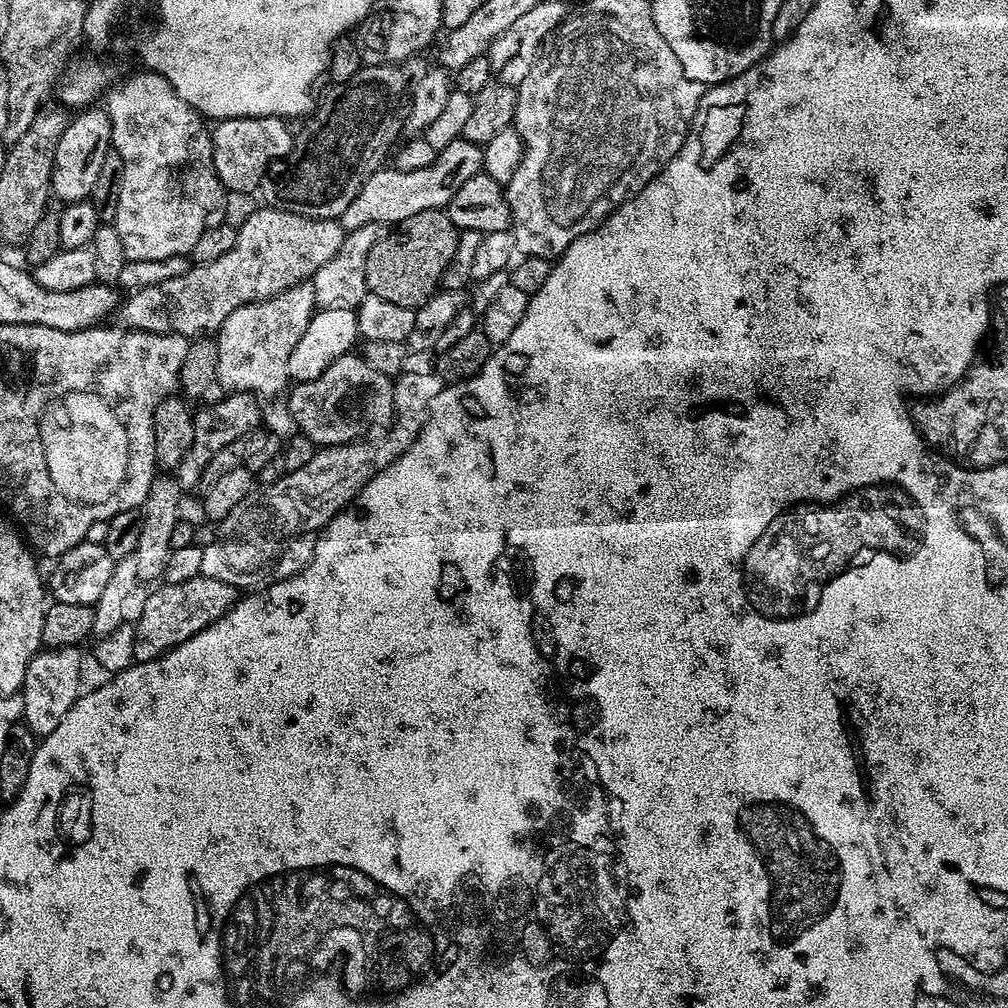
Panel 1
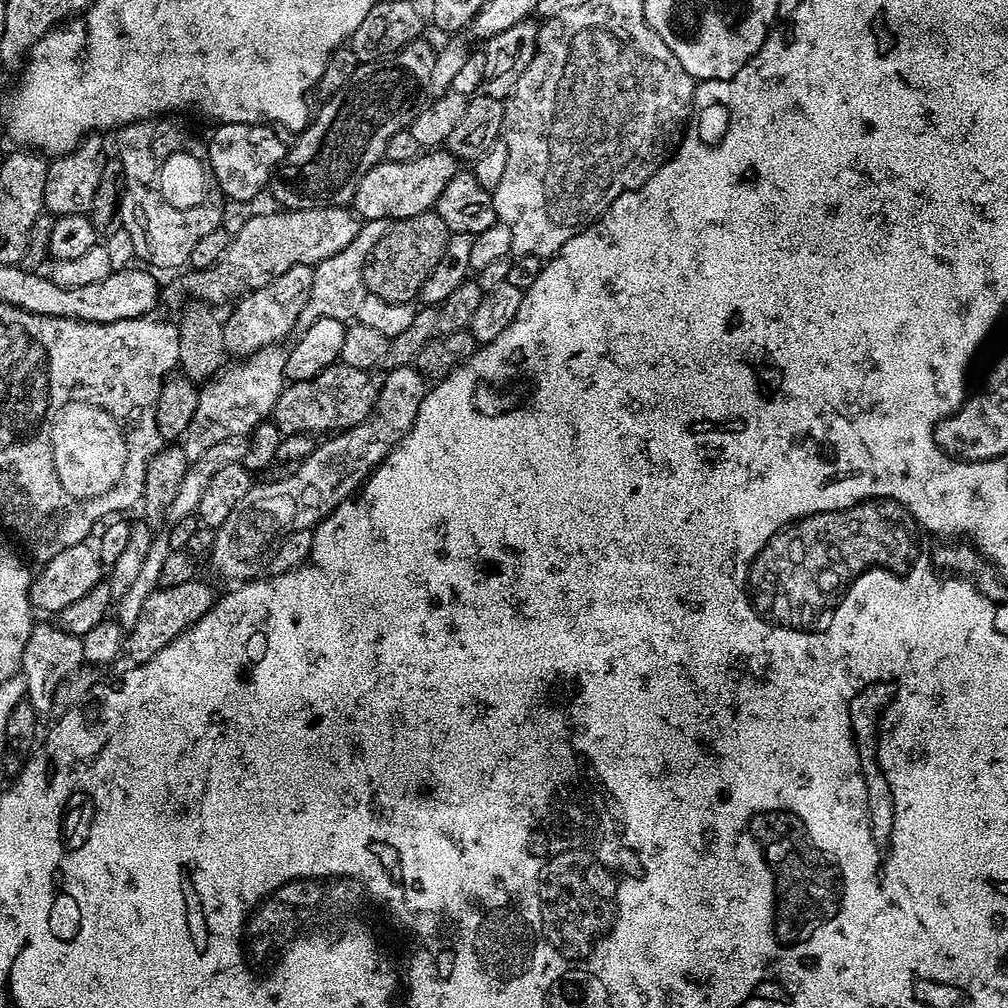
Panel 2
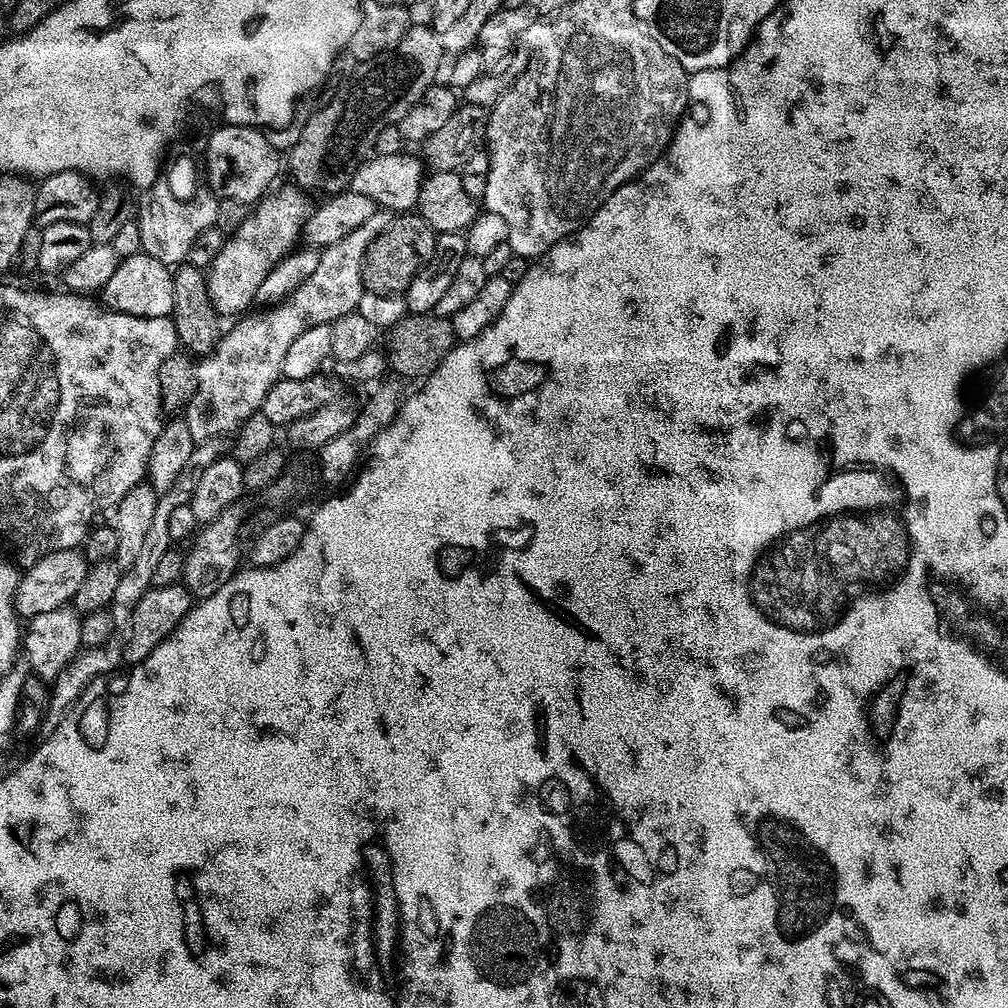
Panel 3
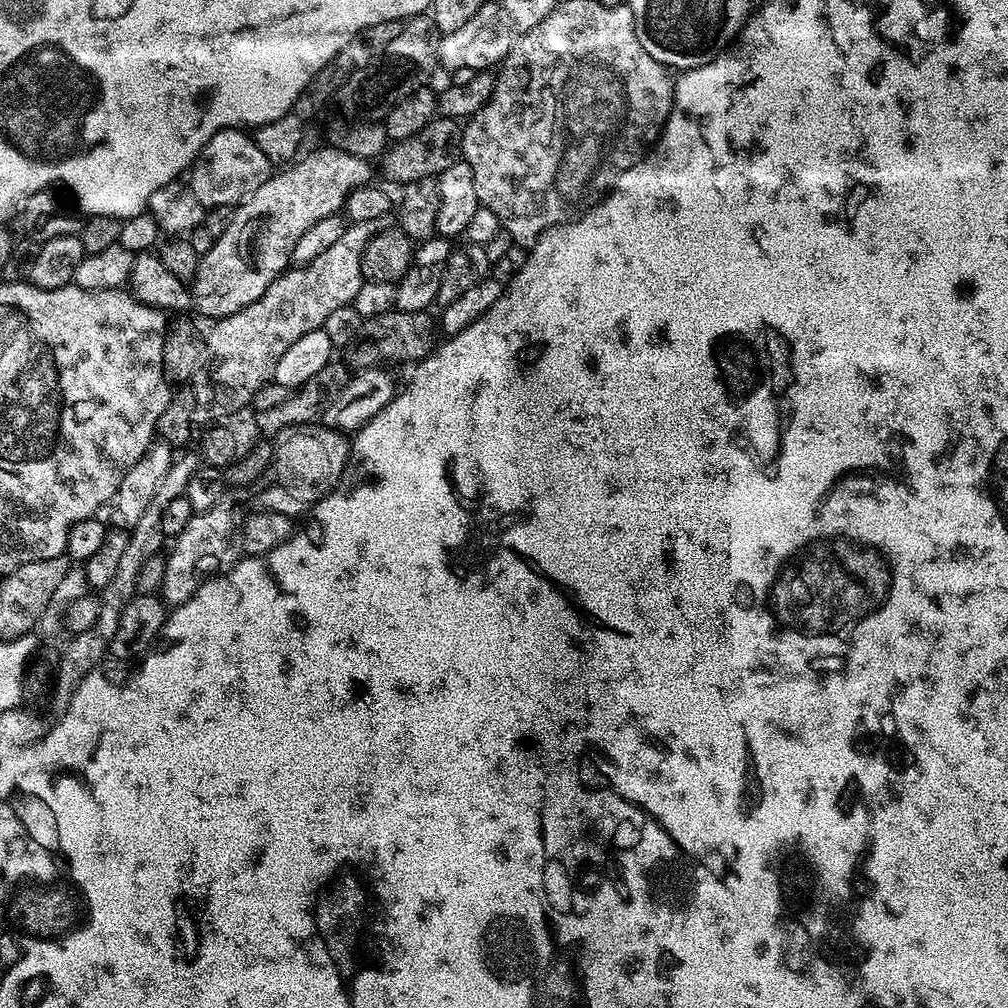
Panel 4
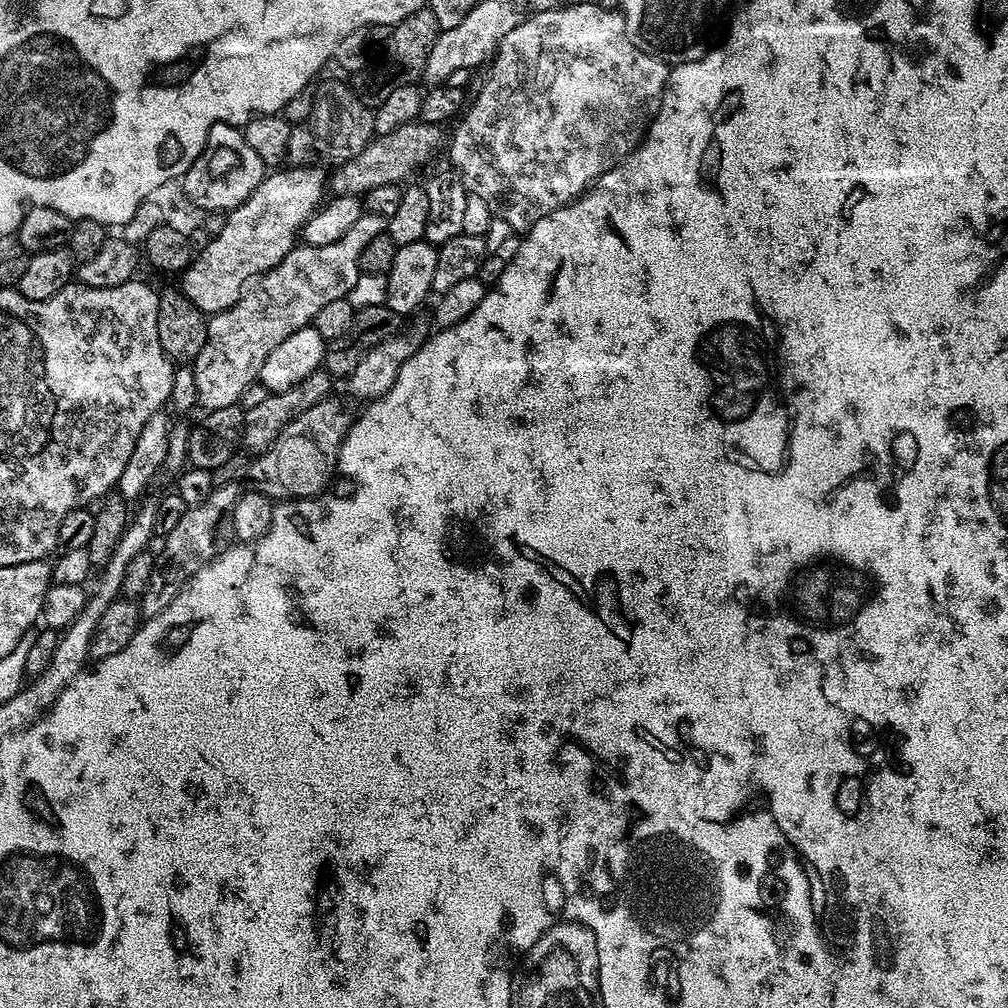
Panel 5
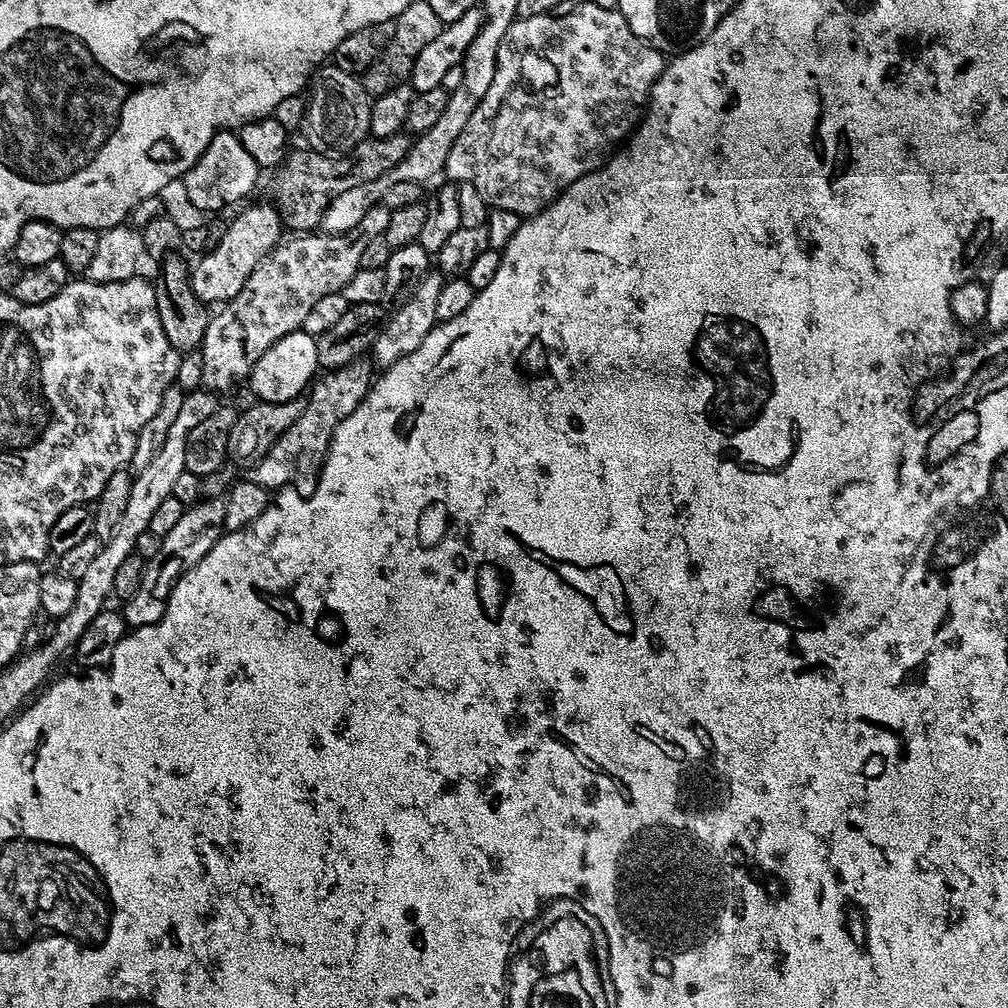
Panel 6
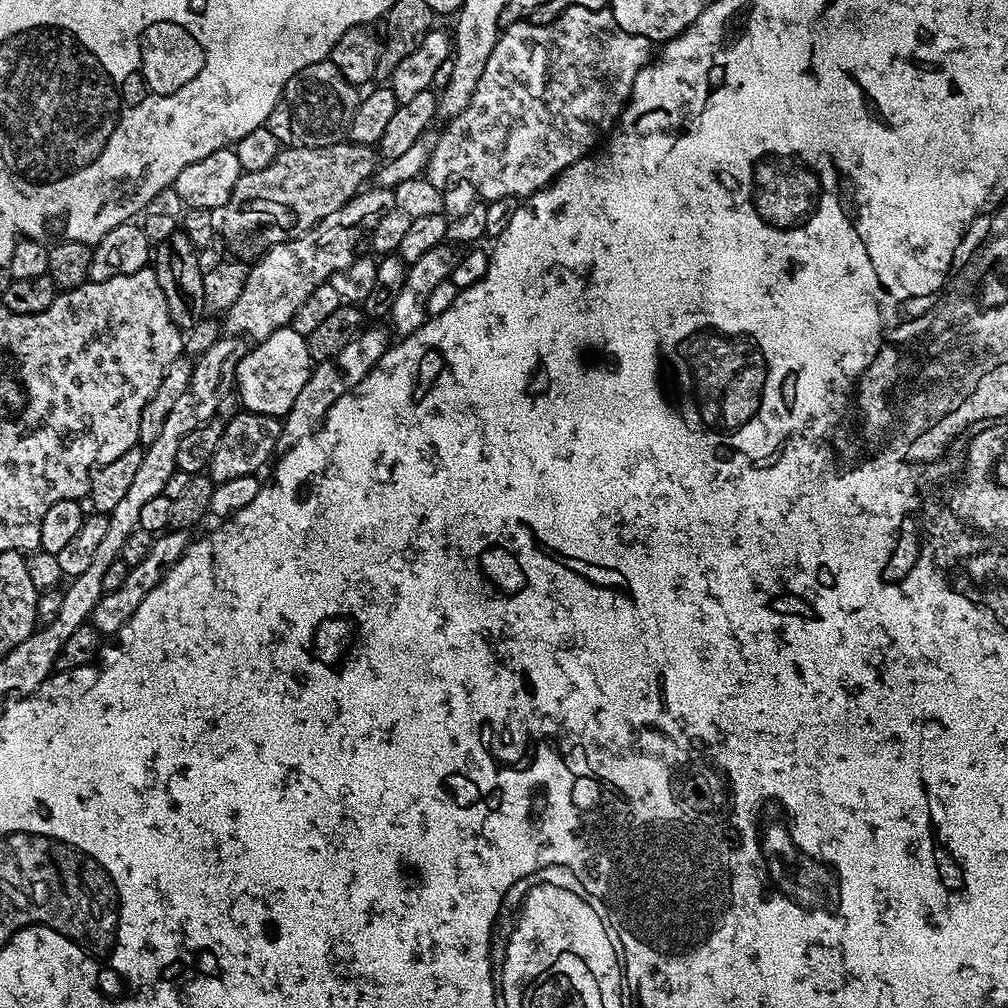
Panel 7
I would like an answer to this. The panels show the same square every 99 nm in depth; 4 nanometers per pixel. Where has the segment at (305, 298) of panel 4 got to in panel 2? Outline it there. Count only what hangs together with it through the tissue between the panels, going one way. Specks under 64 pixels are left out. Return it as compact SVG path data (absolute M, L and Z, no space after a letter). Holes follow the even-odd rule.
M364 220L360 225L358 234L338 254L330 254L321 264L313 267L314 282L310 286L310 294L302 306L302 310L296 319L296 328L303 330L322 318L334 318L335 320L351 321L358 314L358 306L362 306L364 291L364 279L362 270L366 266L366 258L370 250L374 250L374 242L386 234L389 221ZM283 343L271 344L237 359L236 364L225 363L220 371L199 389L197 406L189 422L187 439L182 447L191 462L199 458L210 446L218 446L226 438L248 436L252 429L271 417L286 377L284 367L288 361L288 348Z

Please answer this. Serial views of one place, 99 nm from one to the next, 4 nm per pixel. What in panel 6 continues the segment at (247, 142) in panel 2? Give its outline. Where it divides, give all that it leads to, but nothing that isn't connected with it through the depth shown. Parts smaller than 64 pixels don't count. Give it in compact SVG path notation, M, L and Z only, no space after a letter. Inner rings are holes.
M221 130L206 146L198 162L194 162L194 166L190 166L190 170L184 173L182 179L187 197L199 210L209 214L220 214L224 212L223 208L228 208L239 200L247 201L249 199L247 196L251 194L252 187L260 175L262 169L242 146L239 135L232 130Z

